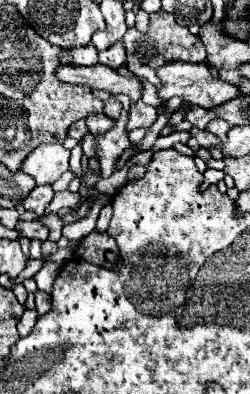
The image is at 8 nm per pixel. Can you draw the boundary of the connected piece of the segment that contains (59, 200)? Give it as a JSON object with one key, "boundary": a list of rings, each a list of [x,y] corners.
{"boundary":[[[70,191],[56,193],[56,195],[54,195],[54,199],[48,203],[48,207],[46,207],[44,215],[58,213],[58,211],[60,211],[60,209],[64,209],[64,207],[72,209],[72,207],[76,207],[76,205],[78,205],[78,201],[80,201],[80,195],[78,195],[78,193],[70,193]]]}

